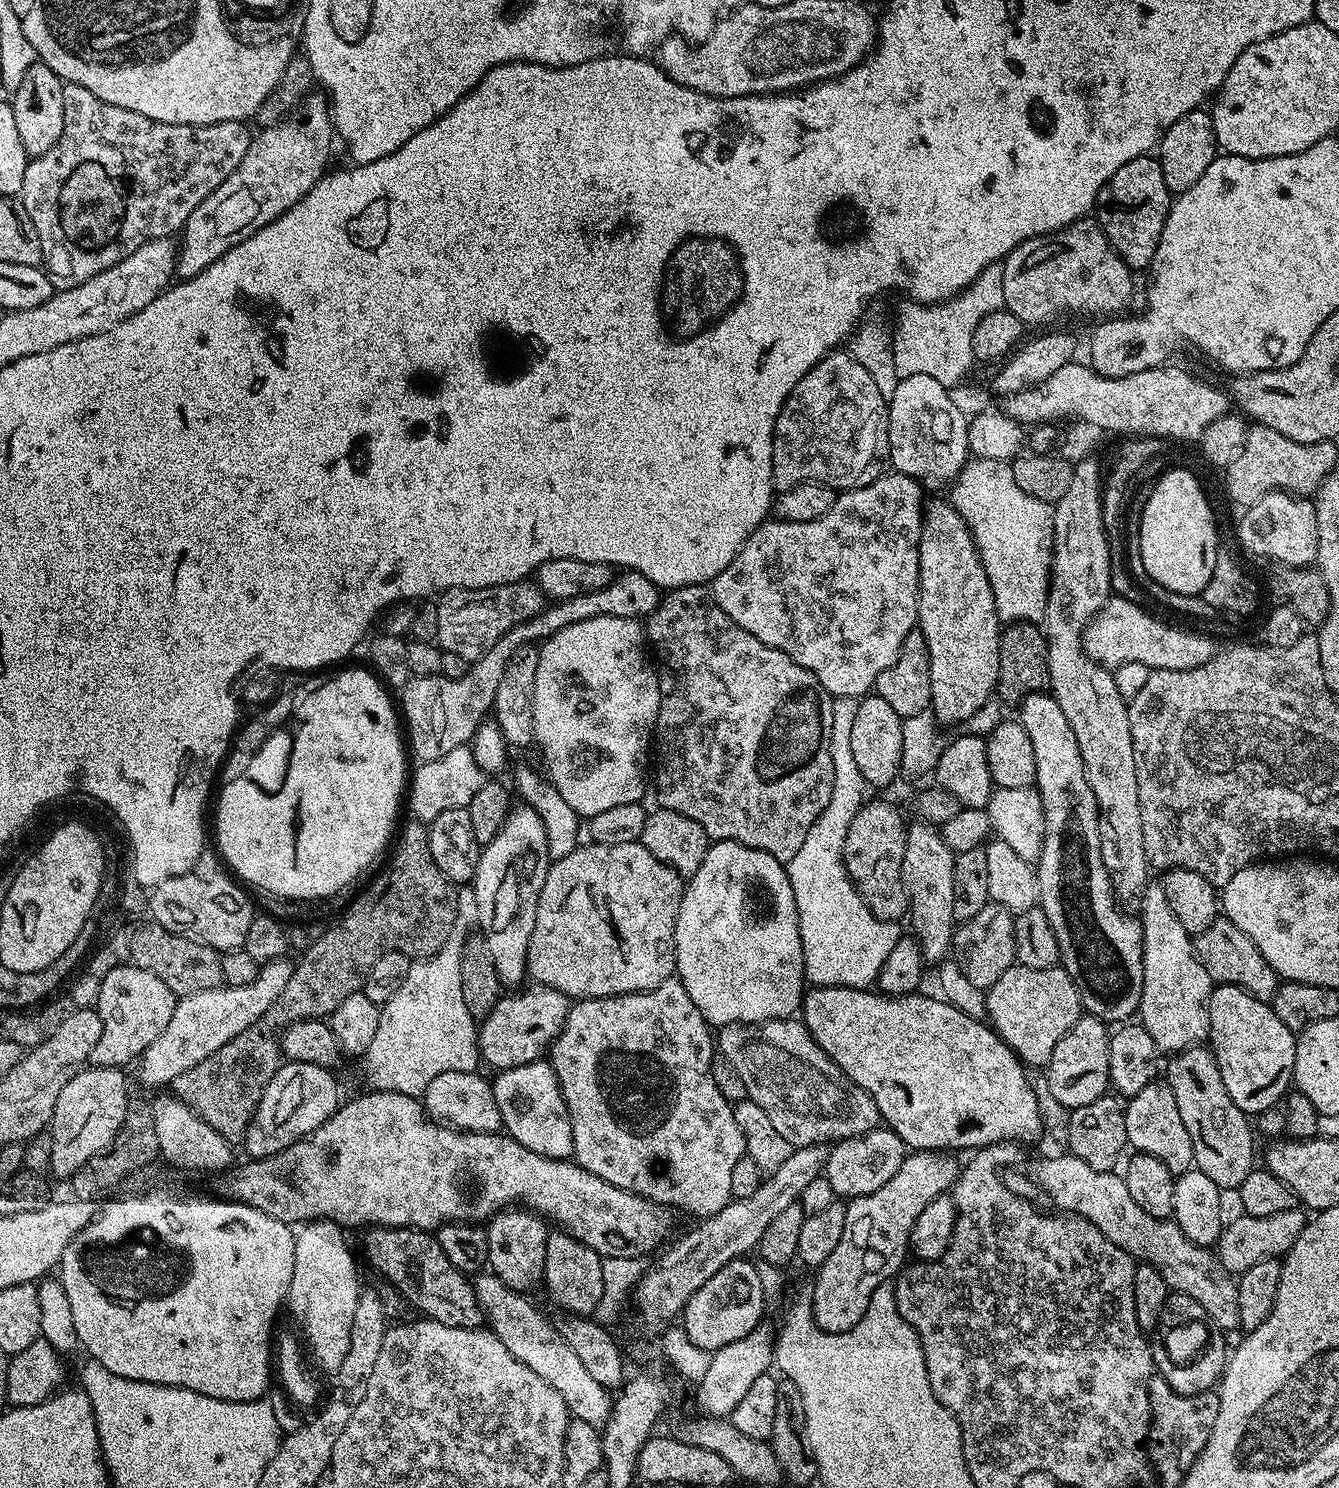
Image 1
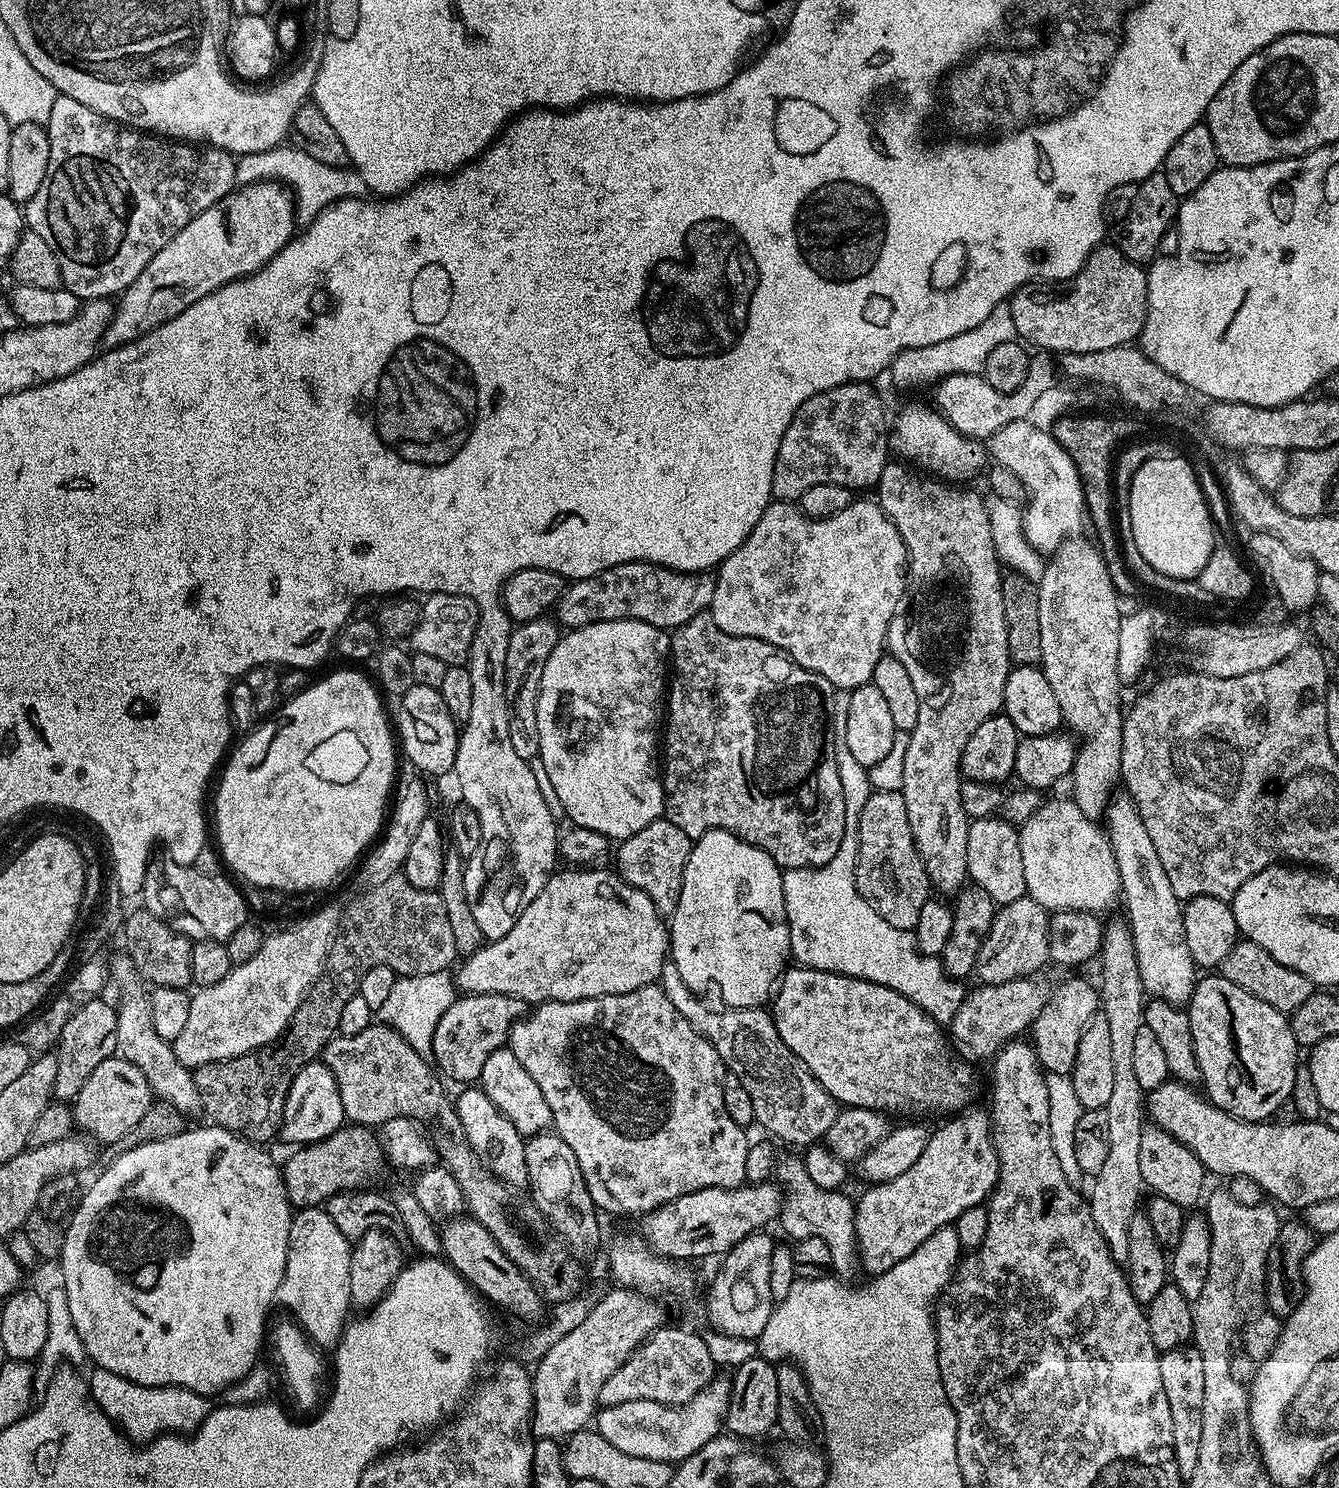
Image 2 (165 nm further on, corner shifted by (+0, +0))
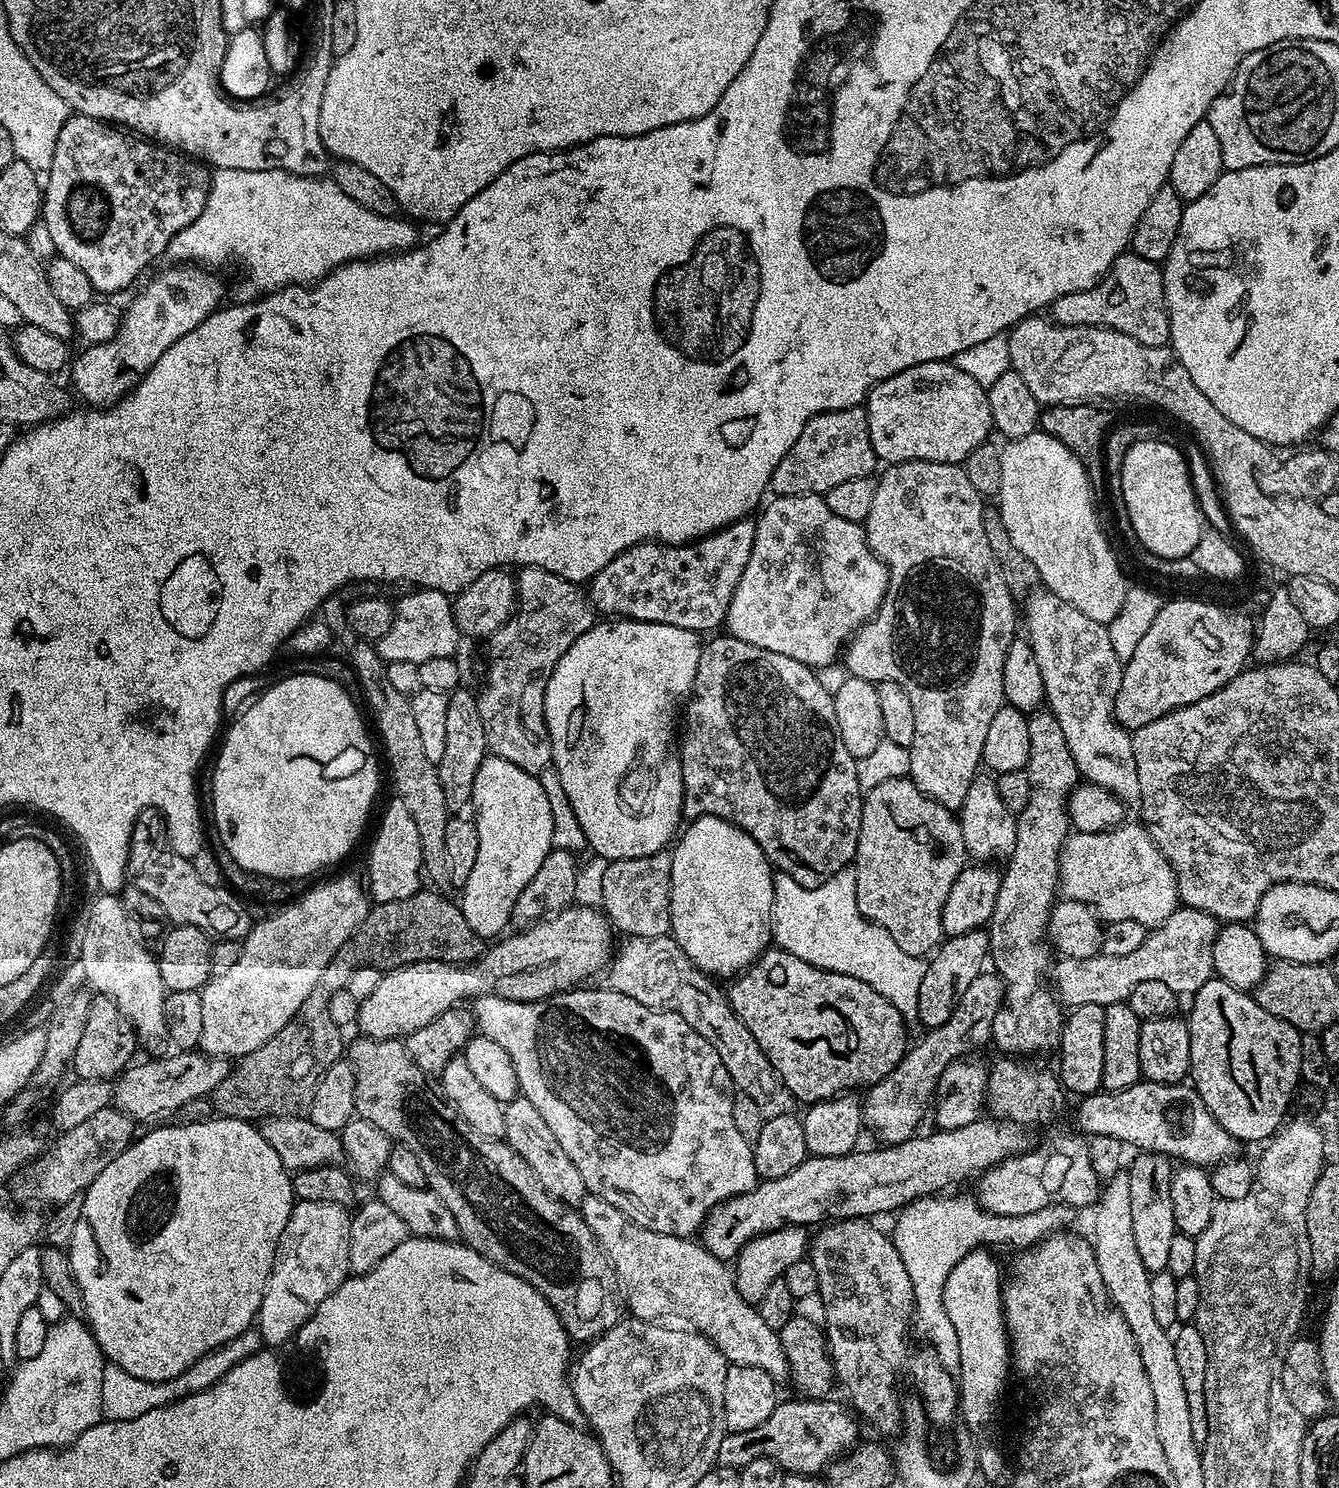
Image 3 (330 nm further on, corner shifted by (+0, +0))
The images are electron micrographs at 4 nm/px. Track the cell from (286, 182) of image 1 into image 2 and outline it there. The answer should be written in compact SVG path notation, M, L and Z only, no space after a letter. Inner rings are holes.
M279 183L245 184L229 192L214 206L202 210L202 214L195 216L180 233L171 236L162 246L162 250L158 250L158 254L150 258L142 274L138 274L138 278L134 278L134 282L124 289L119 297L120 304L118 300L115 305L112 321L108 324L108 329L104 331L103 347L105 349L120 348L132 340L139 340L153 328L161 328L166 322L182 314L182 310L206 298L214 290L240 280L243 276L252 275L288 245L294 235L292 224L296 223L293 197Z

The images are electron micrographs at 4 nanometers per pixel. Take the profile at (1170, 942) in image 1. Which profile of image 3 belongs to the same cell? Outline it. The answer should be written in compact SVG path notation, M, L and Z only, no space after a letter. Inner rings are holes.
M1036 590L1023 601L1022 620L1028 623L1026 639L1034 650L1034 659L1038 661L1038 670L1042 673L1044 683L1044 699L1047 711L1058 720L1066 738L1066 746L1077 764L1079 775L1087 783L1097 784L1125 805L1132 806L1140 799L1138 786L1138 762L1134 762L1134 742L1132 732L1124 728L1116 720L1115 699L1122 685L1124 664L1114 654L1114 646L1110 642L1110 634L1105 625L1094 622L1094 618L1086 618L1082 610L1074 610L1070 602L1062 602L1058 594L1047 590Z

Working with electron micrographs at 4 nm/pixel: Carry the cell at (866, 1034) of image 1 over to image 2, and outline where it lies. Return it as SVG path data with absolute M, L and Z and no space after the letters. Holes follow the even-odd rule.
M792 966L781 975L778 981L778 987L771 997L770 1005L771 1004L770 1015L780 1035L780 1041L808 1067L812 1077L815 1078L815 1080L836 1099L836 1103L841 1106L850 1108L874 1108L885 1114L908 1112L911 1108L937 1108L940 1112L948 1112L944 1114L956 1114L973 1103L972 1072L968 1069L971 1067L964 1062L956 1062L960 1063L956 1065L946 1064L944 1052L940 1049L941 1029L938 1027L936 1021L923 1012L910 998L898 994L898 990L890 990L881 984L875 984L869 980L859 980L853 976L839 976L836 972L823 972L817 968Z

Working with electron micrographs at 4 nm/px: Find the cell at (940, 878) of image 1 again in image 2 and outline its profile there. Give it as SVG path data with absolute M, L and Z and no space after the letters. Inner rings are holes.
M904 462L885 464L878 485L880 508L890 518L890 522L894 522L898 534L904 539L904 544L908 548L906 599L903 601L900 611L896 613L895 618L890 622L886 648L894 659L902 662L902 666L906 666L906 674L910 674L910 682L914 682L914 694L918 694L920 699L918 702L918 722L914 726L906 749L905 769L900 791L904 793L906 818L910 822L910 830L918 854L924 859L924 868L928 872L928 883L935 891L937 888L938 891L949 892L949 894L959 892L961 888L965 887L968 880L966 834L968 833L970 819L966 810L963 809L963 800L960 797L960 783L962 781L960 759L962 758L962 750L966 750L966 742L970 738L970 734L974 734L974 730L978 730L978 726L982 726L982 722L986 722L986 718L997 715L1003 709L1006 678L1010 671L1006 618L1004 617L1004 603L1002 602L1002 590L1000 589L1002 564L996 557L994 542L991 538L991 526L985 508L986 500L984 496L980 497L976 492L967 492L964 488L967 487L953 486L951 483L939 478L925 478L919 471L913 470Z

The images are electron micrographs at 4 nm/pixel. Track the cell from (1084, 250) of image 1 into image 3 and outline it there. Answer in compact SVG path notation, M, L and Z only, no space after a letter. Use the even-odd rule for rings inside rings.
M1125 250L1093 288L1062 294L1051 304L1050 316L1062 326L1109 328L1142 342L1142 346L1165 347L1169 343L1170 318L1164 297L1164 269L1155 260Z

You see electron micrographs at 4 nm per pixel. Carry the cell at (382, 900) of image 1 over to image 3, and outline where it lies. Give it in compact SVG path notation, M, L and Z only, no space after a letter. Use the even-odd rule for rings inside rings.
M421 890L405 900L369 907L368 916L357 926L356 933L337 950L326 970L322 970L322 978L318 978L314 990L310 990L306 1002L302 1002L302 1006L296 1011L296 1019L291 1020L281 1032L274 1034L274 1038L267 1040L258 1050L247 1052L231 1065L228 1076L222 1078L210 1097L215 1111L229 1120L249 1122L261 1122L269 1116L299 1116L307 1113L318 1082L324 1077L328 1067L335 1060L341 1059L346 1052L345 1033L330 1018L330 998L334 998L338 990L347 988L350 974L354 974L354 970L369 966L402 968L416 960L437 960L467 966L473 960L479 960L485 951L485 937L474 934L474 930L470 930L470 922L466 922L459 907L436 892Z

